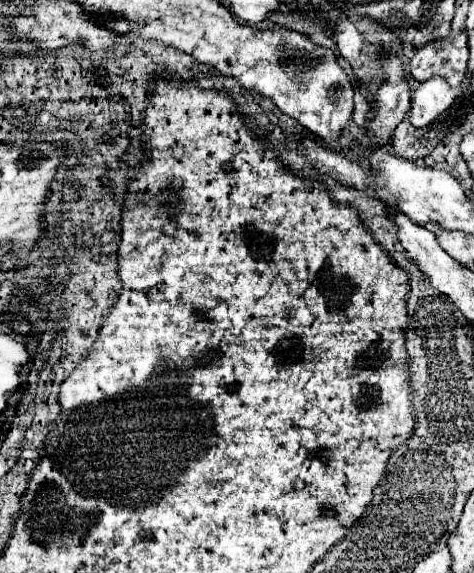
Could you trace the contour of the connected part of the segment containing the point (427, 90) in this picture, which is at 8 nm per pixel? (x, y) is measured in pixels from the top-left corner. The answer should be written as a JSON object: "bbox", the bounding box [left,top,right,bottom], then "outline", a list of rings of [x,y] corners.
{"bbox":[410,77,456,129],"outline":[[[442,77],[430,79],[430,81],[422,83],[418,87],[418,91],[412,95],[410,123],[416,129],[428,127],[442,113],[446,113],[454,101],[456,101],[456,95],[454,95],[452,87]]]}

